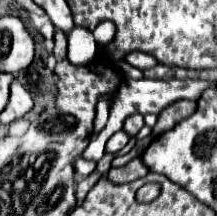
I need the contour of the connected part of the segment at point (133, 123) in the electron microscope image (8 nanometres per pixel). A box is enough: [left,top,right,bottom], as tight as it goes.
[123,113,145,137]

